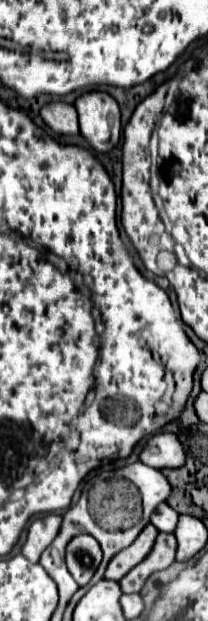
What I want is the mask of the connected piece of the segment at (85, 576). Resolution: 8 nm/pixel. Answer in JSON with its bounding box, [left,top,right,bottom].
[67,535,103,587]

